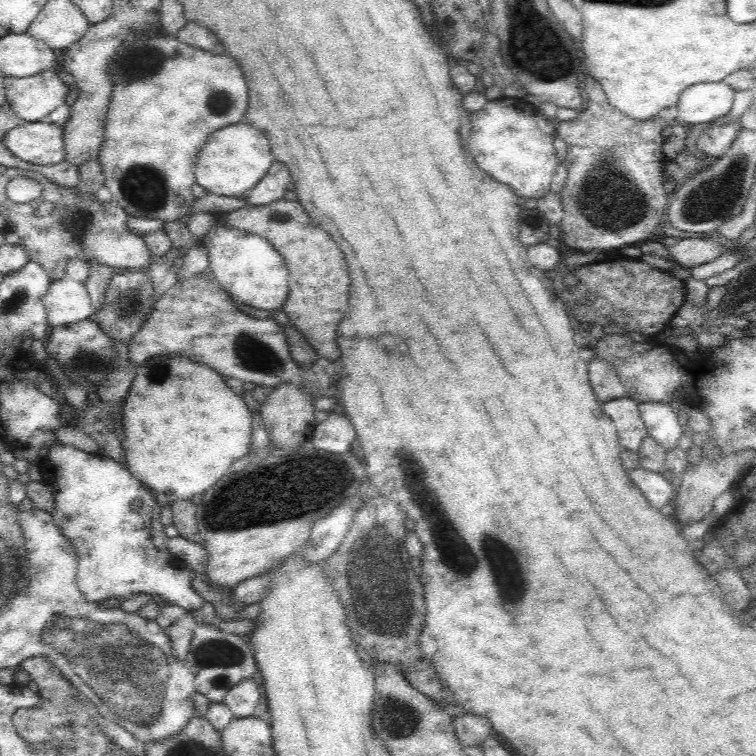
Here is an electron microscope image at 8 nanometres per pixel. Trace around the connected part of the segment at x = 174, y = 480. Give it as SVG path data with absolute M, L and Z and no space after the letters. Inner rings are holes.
M186 357L152 358L147 364L137 368L137 375L123 398L121 425L124 439L121 442L125 452L125 465L131 475L145 485L154 496L170 494L170 498L174 498L170 502L160 502L160 506L192 498L196 494L206 492L216 485L216 482L219 484L220 478L228 474L230 464L248 454L253 429L252 419L251 411L242 402L242 398L224 384L224 378L218 376L216 370L190 361ZM178 384L184 384L192 390L166 390L180 388Z

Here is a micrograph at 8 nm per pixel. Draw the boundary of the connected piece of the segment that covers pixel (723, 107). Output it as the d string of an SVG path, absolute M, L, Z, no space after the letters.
M726 81L694 84L679 96L677 116L688 124L712 122L730 112L734 96Z

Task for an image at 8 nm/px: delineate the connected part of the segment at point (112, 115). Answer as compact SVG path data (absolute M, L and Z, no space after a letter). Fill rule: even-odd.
M138 36L134 44L125 40L110 64L114 90L109 104L98 162L106 177L105 187L118 206L129 215L158 218L164 222L189 216L194 206L194 165L212 132L242 120L248 108L248 86L238 62L226 54L202 52L175 36Z

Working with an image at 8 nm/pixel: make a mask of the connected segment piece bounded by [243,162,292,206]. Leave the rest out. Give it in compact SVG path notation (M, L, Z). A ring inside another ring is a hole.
M274 162L262 180L250 188L243 198L254 206L266 206L280 200L284 192L292 188L291 185L288 168L282 162Z

